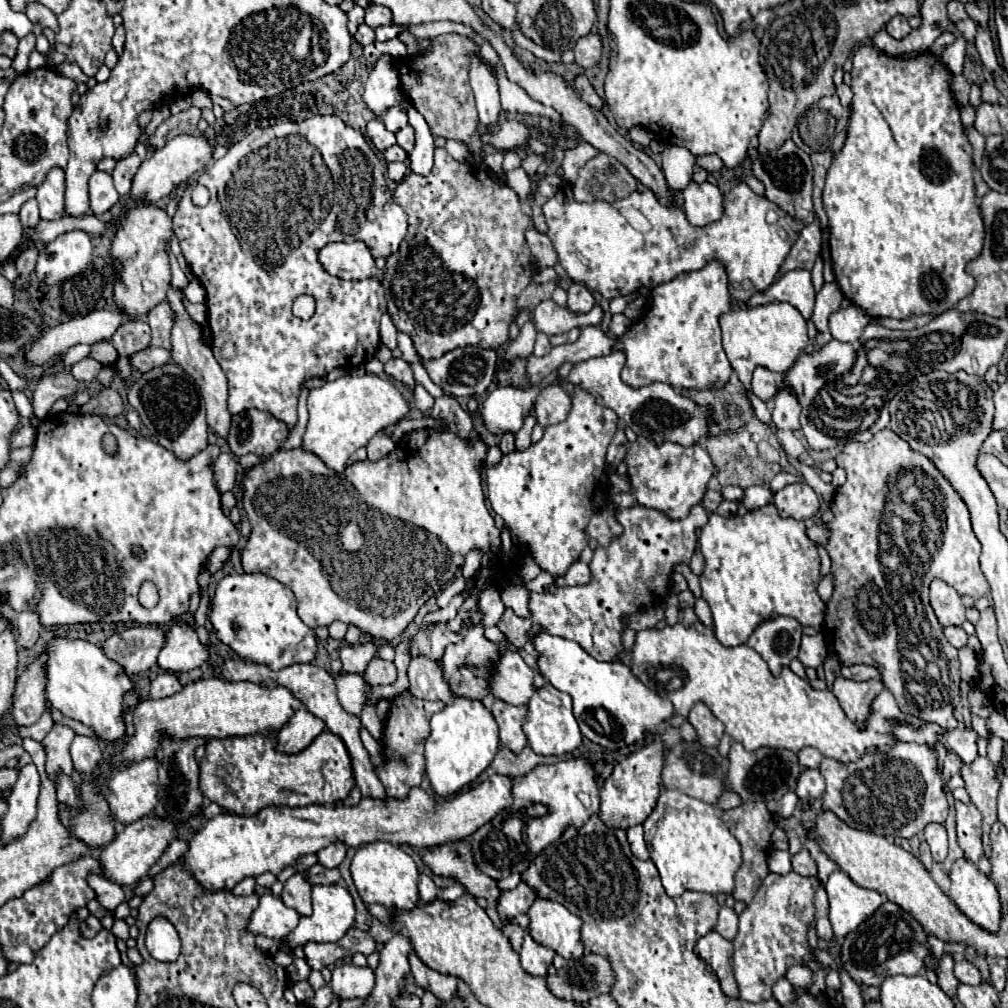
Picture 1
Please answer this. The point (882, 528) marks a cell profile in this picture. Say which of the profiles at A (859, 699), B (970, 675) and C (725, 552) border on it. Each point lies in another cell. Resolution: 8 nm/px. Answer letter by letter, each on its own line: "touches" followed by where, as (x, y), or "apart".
A: touches (882, 682)
B: touches (959, 667)
C: touches (823, 617)

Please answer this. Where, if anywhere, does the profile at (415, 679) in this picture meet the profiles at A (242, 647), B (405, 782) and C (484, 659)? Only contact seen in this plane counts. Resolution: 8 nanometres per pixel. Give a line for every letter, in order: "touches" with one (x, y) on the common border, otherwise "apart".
A: apart
B: touches (426, 699)
C: touches (446, 678)

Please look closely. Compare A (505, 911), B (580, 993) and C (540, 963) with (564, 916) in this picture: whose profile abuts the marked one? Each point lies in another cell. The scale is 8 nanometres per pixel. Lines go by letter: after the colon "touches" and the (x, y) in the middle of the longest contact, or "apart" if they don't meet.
A: touches (531, 905)
B: touches (575, 958)
C: touches (540, 943)

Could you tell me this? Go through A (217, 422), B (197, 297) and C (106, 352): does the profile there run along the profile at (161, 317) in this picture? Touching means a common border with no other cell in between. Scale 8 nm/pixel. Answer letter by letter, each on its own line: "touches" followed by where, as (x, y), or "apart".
A: touches (171, 325)
B: apart
C: apart

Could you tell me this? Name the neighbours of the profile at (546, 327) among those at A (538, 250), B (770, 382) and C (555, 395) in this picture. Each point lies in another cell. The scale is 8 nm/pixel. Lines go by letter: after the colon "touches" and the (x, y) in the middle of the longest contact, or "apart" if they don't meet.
A: apart
B: apart
C: apart

